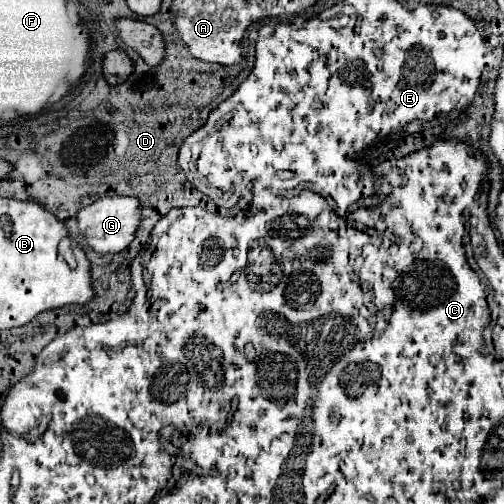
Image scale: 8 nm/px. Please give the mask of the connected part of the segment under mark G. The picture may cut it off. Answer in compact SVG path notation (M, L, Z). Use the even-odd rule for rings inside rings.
M100 197L92 205L86 205L78 211L80 231L84 231L88 245L100 255L124 251L136 237L140 221L142 221L142 209L136 197Z

